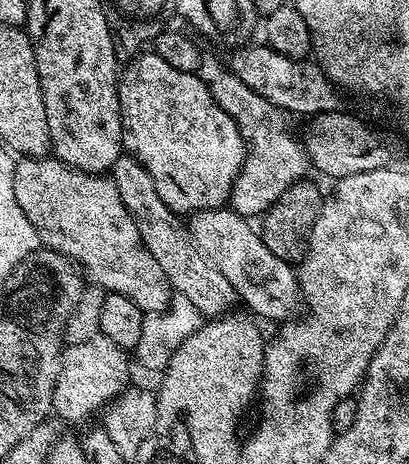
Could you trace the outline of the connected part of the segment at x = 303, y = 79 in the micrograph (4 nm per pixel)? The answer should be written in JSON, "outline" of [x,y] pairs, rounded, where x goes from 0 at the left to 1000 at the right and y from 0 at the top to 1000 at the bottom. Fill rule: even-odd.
{"outline":[[[636,97],[636,101],[604,101],[597,110],[575,110],[565,119],[562,159],[589,166],[619,200],[638,200],[648,218],[658,218],[682,237],[702,241],[704,250],[787,248],[804,239],[831,237],[831,198],[817,179],[800,168],[790,147],[778,134],[748,127],[709,127],[687,114],[677,114],[667,103]]]}

